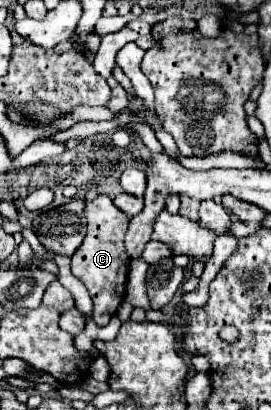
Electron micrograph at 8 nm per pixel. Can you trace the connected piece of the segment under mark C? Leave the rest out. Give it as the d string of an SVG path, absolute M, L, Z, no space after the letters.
M98 196L92 202L86 202L86 220L88 220L88 234L72 256L72 274L82 280L88 288L92 302L94 302L94 322L98 326L106 326L110 318L116 314L120 302L126 294L126 278L128 278L128 264L130 256L126 256L124 236L128 228L128 216L120 212L108 196Z

